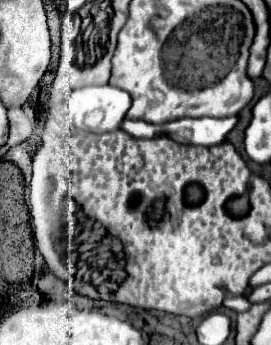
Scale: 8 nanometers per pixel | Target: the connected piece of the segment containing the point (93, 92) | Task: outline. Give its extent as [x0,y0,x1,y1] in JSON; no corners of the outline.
[69,85,131,133]

